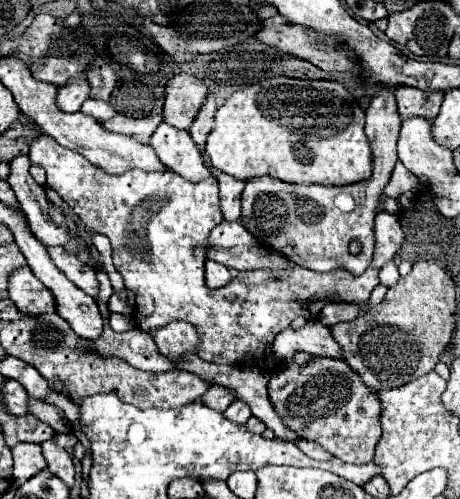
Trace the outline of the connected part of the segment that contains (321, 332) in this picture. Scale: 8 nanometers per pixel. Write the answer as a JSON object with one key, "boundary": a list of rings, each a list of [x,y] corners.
{"boundary":[[[307,321],[301,329],[287,327],[273,341],[273,353],[283,365],[293,363],[293,357],[299,351],[317,357],[341,357],[341,347],[331,337],[329,327],[319,321]]]}

